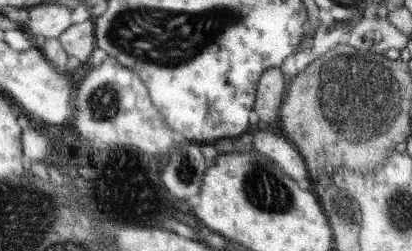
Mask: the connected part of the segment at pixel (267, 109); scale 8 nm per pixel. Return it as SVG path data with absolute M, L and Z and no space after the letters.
M271 68L263 73L258 84L258 101L255 104L256 120L259 123L273 123L280 115L285 76L281 68Z

